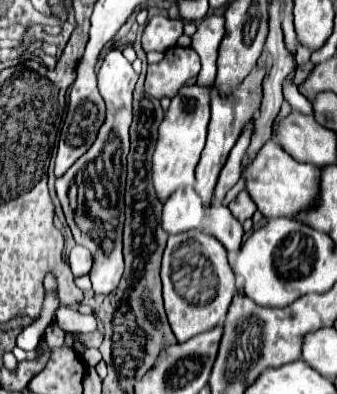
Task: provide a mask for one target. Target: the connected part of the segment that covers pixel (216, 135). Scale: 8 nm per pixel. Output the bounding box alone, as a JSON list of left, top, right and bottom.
[195,66,265,208]

